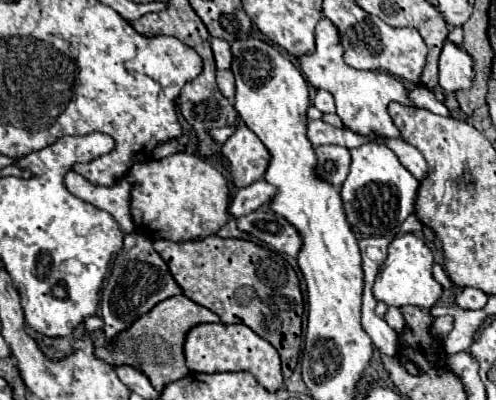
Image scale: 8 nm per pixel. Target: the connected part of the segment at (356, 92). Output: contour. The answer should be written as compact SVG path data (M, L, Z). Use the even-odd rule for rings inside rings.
M321 18L315 28L315 44L317 44L315 52L301 56L297 60L297 64L313 88L327 90L333 94L335 106L337 106L337 116L343 120L343 124L349 130L353 130L361 136L369 136L369 138L401 138L401 132L395 128L395 124L387 112L387 104L391 100L397 100L405 106L411 106L407 88L389 72L355 70L355 68L347 66L343 60L345 50L343 50L339 32L337 32L335 24L327 18Z

